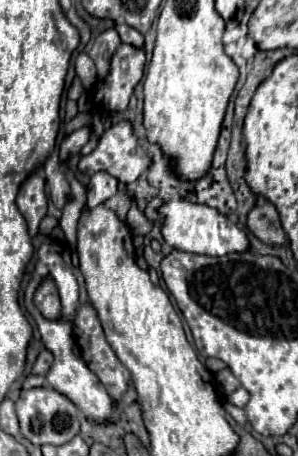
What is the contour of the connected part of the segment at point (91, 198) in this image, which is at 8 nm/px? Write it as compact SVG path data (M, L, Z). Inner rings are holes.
M106 172L94 174L88 184L88 206L94 208L94 206L102 204L104 200L108 200L110 196L114 196L116 186L118 186L118 180L112 178L110 174L106 174Z

